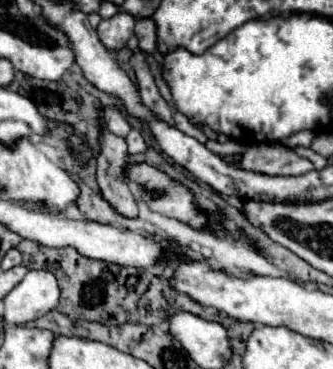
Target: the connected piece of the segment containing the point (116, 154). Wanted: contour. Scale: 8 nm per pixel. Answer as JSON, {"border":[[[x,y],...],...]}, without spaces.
{"border":[[[101,120],[100,128],[101,152],[97,156],[97,182],[103,198],[109,206],[115,208],[117,214],[125,218],[137,218],[139,210],[135,195],[140,195],[138,186],[123,180],[127,144],[124,138],[115,136],[105,128],[105,120]]]}

